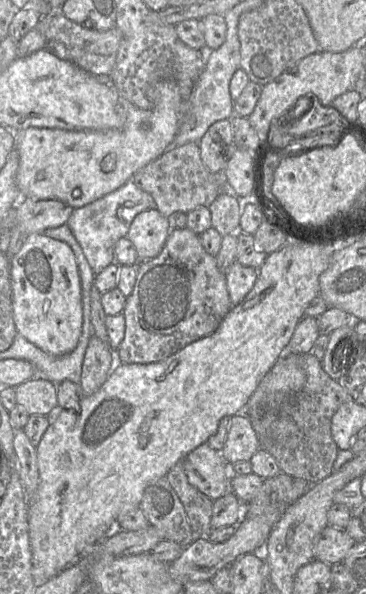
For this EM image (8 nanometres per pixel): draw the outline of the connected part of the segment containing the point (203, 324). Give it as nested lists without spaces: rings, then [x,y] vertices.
[[[187,227],[172,228],[160,254],[153,259],[140,261],[136,266],[135,285],[126,298],[122,312],[125,318],[124,338],[114,351],[117,362],[160,362],[187,345],[212,334],[232,308],[226,274],[219,269],[216,257],[204,250],[199,235]]]

